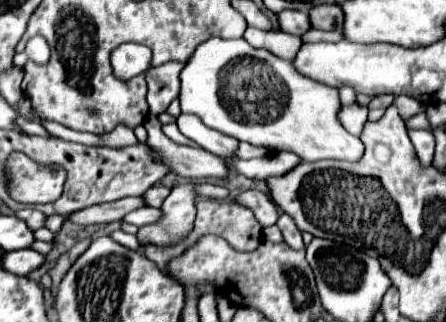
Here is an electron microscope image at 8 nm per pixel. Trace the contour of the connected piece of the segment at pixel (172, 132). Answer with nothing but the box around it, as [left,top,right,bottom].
[161,123,195,145]

